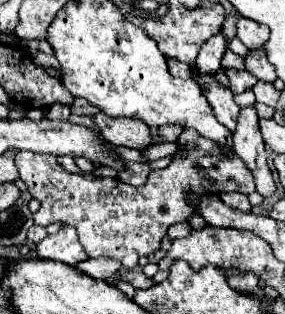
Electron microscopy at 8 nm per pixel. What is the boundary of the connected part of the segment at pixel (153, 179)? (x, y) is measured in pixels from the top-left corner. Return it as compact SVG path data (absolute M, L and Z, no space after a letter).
M184 129L180 139L180 151L174 157L174 161L160 171L150 171L146 185L142 187L132 187L122 183L120 179L100 179L100 177L88 177L88 175L78 175L78 173L68 173L54 155L40 155L32 151L16 151L16 167L20 173L20 179L26 183L28 191L32 193L34 199L40 201L40 209L34 213L34 223L36 225L50 225L56 221L74 225L80 233L80 243L84 245L86 253L90 257L112 257L118 259L126 269L134 269L138 265L138 259L144 255L150 255L160 249L160 243L168 231L170 225L186 221L194 209L186 199L186 193L194 195L204 195L204 193L226 193L226 191L240 191L244 195L250 195L254 191L254 179L252 173L248 173L248 167L236 157L232 151L232 157L228 153L220 153L216 149L214 141L208 141L206 137L200 137L196 129Z

